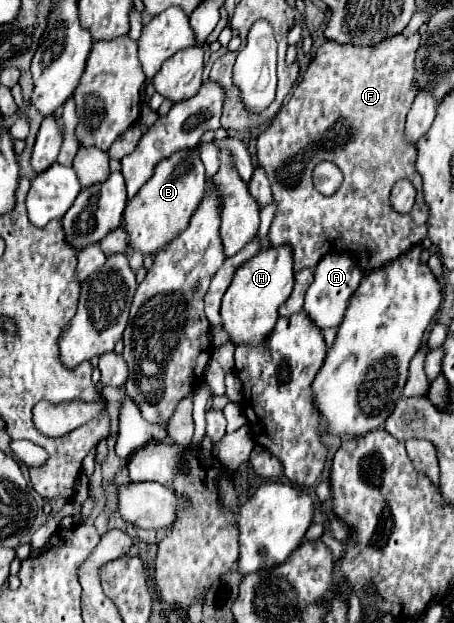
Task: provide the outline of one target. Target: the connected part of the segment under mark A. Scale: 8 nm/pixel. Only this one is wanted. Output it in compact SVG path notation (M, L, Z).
M331 252L323 256L323 260L319 260L319 264L315 266L315 280L305 294L305 308L303 308L309 314L309 318L315 322L315 326L329 328L341 324L343 314L347 310L347 302L351 294L357 290L361 276L363 270L359 268L359 262L355 260L355 256L347 252L335 252L335 254Z

